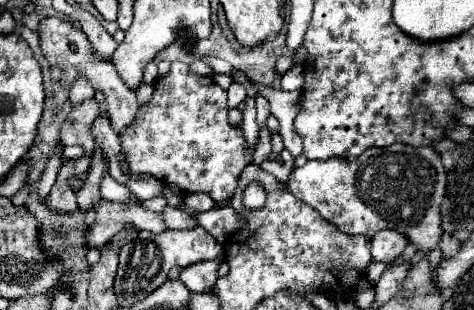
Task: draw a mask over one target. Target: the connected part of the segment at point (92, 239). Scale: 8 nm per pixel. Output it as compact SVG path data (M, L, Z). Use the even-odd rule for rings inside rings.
M136 197L128 205L102 199L100 203L96 203L96 221L84 229L84 241L88 247L100 249L126 225L136 225L138 229L146 229L152 233L160 233L166 229L160 213L144 211L138 205Z

